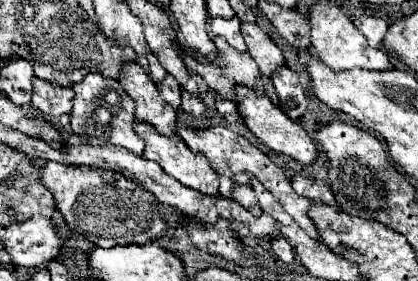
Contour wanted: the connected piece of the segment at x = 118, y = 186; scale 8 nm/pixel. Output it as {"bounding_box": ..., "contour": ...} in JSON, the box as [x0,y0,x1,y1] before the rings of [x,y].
{"bounding_box":[42,162,168,248],"contour":[[[48,162],[42,168],[42,184],[52,192],[56,210],[64,216],[70,230],[82,234],[96,246],[112,248],[116,244],[146,244],[164,236],[168,230],[168,224],[158,212],[156,196],[118,172]]]}

